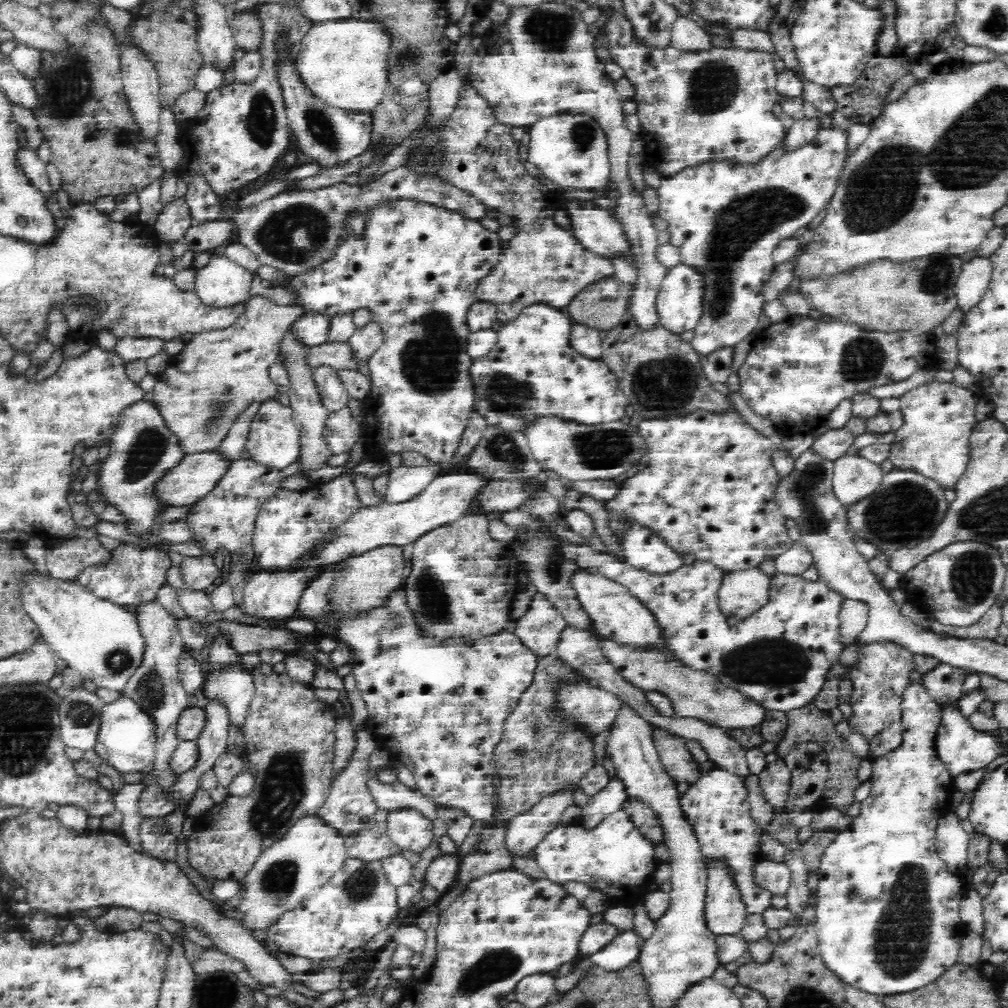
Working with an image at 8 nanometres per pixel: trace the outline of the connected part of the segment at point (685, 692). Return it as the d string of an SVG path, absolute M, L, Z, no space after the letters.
M599 639L604 656L632 686L643 691L660 692L671 698L673 712L678 717L692 717L703 720L713 727L725 730L734 728L753 728L766 720L763 706L745 697L744 694L729 689L712 675L692 670L678 659L664 656L656 649L632 650L606 639Z

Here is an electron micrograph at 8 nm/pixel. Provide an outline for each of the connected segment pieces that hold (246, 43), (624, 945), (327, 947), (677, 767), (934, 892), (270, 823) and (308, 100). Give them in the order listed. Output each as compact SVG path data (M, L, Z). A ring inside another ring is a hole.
M244 10L230 18L229 23L234 33L235 46L246 52L256 51L262 40L260 19Z
M629 929L621 932L611 943L596 954L591 954L589 958L594 965L608 972L618 972L636 961L638 952L638 937L633 929Z
M347 856L344 864L322 888L311 894L292 910L284 913L271 927L267 928L267 940L274 942L280 953L302 956L310 960L324 960L346 954L361 948L372 940L378 932L382 932L392 918L397 915L397 888L388 882L380 861L364 862L360 858Z
M657 727L653 728L655 748L659 753L667 774L678 784L692 785L701 778L699 765L693 762L692 756L686 747L683 738L672 735L670 732Z
M911 682L902 690L900 694L900 718L902 721L902 742L899 748L889 752L881 758L871 761L873 774L870 778L872 787L867 800L861 803L861 812L853 818L852 824L847 830L838 832L835 839L826 847L822 854L819 870L818 883L818 904L816 906L816 918L813 924L816 927L818 953L826 968L830 969L842 982L852 985L852 987L880 996L904 994L918 990L931 982L934 982L944 971L950 970L956 964L958 950L960 950L961 940L966 934L966 928L960 920L958 907L962 901L967 885L962 884L960 876L950 873L944 865L944 861L938 857L936 850L936 830L938 822L943 815L949 812L950 798L953 792L953 778L948 773L946 766L938 759L935 750L934 740L936 740L936 730L940 726L942 718L939 704L930 697L928 691L920 683Z
M258 663L251 671L254 698L250 700L242 726L246 743L246 770L254 776L252 793L244 797L229 796L215 803L194 821L186 837L188 864L204 880L242 881L254 862L269 846L278 842L302 818L317 816L332 786L332 764L335 758L337 716L332 706L314 696L312 685L296 682L285 673L273 671L269 664Z
M294 56L292 59L284 61L279 66L279 71L280 80L283 80L285 113L289 120L291 134L294 134L298 148L315 160L322 169L344 164L346 161L360 156L370 146L371 113L357 114L352 111L329 107L312 96L306 85L298 78L296 69L293 68L293 58Z

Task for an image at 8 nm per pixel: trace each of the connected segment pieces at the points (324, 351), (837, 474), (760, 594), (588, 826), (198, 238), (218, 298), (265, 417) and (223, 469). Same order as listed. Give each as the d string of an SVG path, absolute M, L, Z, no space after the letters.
M347 342L342 344L325 343L312 348L307 348L307 356L304 358L304 361L308 363L308 367L310 367L312 374L319 366L326 365L331 366L333 369L356 369L356 371L368 376L368 360L363 363L356 363L352 355L352 350Z
M846 454L833 461L833 493L843 504L851 505L875 493L883 479L880 465L858 454Z
M759 567L726 573L718 591L720 610L731 621L741 621L748 616L752 616L769 601L770 583L771 575L764 574Z
M616 777L581 808L581 816L576 825L585 832L592 832L604 818L614 814L627 803L624 784Z
M218 219L202 222L196 226L192 225L183 236L186 250L201 253L211 248L215 250L218 246L225 247L233 233L234 222L230 220Z
M213 255L210 261L202 270L195 270L195 282L193 283L193 293L206 305L213 308L235 306L237 303L245 303L250 297L249 291L255 273L250 272L234 261L228 259L226 255Z
M275 398L264 401L252 420L248 440L244 446L244 450L250 454L249 458L278 471L296 462L296 458L300 456L300 441L298 441L298 429L292 416L291 408L282 406Z
M218 448L202 453L184 455L183 460L174 469L168 471L163 476L163 480L158 482L156 489L158 489L159 498L163 498L163 502L167 502L169 506L175 507L196 504L211 490L214 490L214 487L229 469L232 461L234 460L227 458L227 455L223 454L222 450Z

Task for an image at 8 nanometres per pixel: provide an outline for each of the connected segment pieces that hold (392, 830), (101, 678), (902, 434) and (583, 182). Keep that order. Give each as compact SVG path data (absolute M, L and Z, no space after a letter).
M408 808L388 811L387 834L402 851L420 854L434 842L433 822L419 811Z
M51 576L28 579L23 584L23 606L28 616L37 624L41 639L55 652L56 657L68 662L68 668L77 670L98 688L122 692L135 670L141 665L146 641L135 614L116 603L96 597L72 581L61 581Z
M933 380L907 391L899 399L903 424L895 432L889 456L894 468L918 471L918 474L936 481L943 489L952 489L968 466L968 438L972 434L973 426L978 422L976 414L982 409L980 398L977 398L972 389L963 388L954 381Z
M554 114L526 128L528 162L536 164L543 176L563 189L606 194L610 190L611 166L607 155L607 136L599 122L587 114Z

